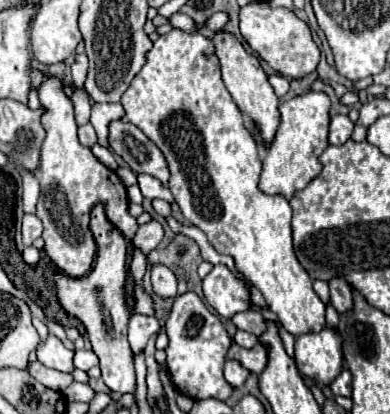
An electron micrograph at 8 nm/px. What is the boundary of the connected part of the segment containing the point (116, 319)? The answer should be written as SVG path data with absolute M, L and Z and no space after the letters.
M102 206L92 208L90 230L98 244L98 252L96 252L92 270L82 278L72 278L64 272L56 272L54 274L56 294L58 294L62 308L84 324L92 350L100 360L102 380L110 388L110 392L134 394L136 392L136 370L134 370L134 356L132 356L132 350L130 350L130 344L126 338L130 312L128 312L126 290L124 290L126 276L128 276L128 272L126 272L128 240L108 222Z

